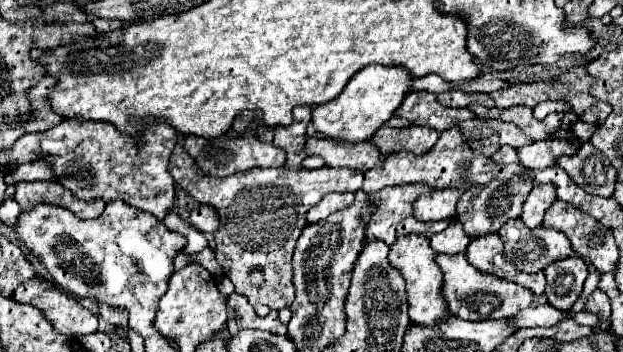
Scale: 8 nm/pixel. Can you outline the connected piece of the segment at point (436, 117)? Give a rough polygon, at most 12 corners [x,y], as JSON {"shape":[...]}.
{"shape":[[410,92],[394,114],[438,132],[474,118],[430,92]]}

